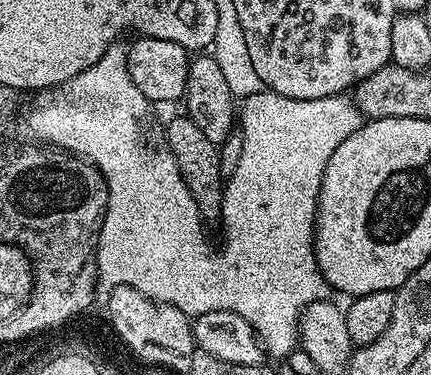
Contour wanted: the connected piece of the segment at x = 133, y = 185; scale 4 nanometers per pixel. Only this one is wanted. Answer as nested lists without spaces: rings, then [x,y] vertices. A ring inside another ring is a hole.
[[[119,41],[112,44],[104,53],[104,57],[100,57],[100,61],[96,61],[96,65],[76,73],[76,77],[72,77],[67,83],[59,83],[55,89],[39,94],[35,98],[38,100],[35,101],[34,108],[30,111],[30,116],[25,116],[24,119],[36,137],[57,139],[61,143],[66,143],[66,148],[72,146],[75,151],[82,151],[94,157],[94,161],[98,163],[98,169],[103,174],[103,178],[106,181],[104,201],[106,208],[104,224],[106,224],[106,228],[103,236],[96,240],[97,282],[101,286],[103,283],[103,288],[106,289],[131,287],[158,303],[167,303],[176,309],[180,309],[187,317],[197,317],[213,311],[231,311],[240,317],[244,317],[244,321],[248,321],[248,325],[252,325],[252,329],[257,334],[267,356],[278,355],[277,357],[285,357],[289,355],[291,351],[295,350],[296,344],[299,342],[299,319],[303,308],[309,303],[325,300],[328,295],[326,294],[326,291],[328,292],[327,281],[321,271],[319,271],[318,262],[314,256],[314,225],[318,210],[318,194],[322,188],[322,178],[324,177],[324,169],[328,165],[328,157],[332,157],[332,153],[336,153],[336,148],[339,147],[340,141],[352,137],[352,133],[356,133],[356,129],[362,127],[364,116],[359,111],[358,104],[354,102],[353,98],[347,97],[345,94],[329,95],[323,99],[289,99],[269,89],[258,89],[255,95],[248,96],[243,103],[241,100],[240,134],[242,136],[242,152],[240,153],[240,161],[236,165],[236,169],[224,183],[220,223],[226,226],[226,244],[222,247],[222,255],[217,255],[216,252],[210,251],[209,245],[206,244],[206,235],[202,232],[201,225],[203,226],[203,224],[200,222],[198,206],[193,197],[190,196],[190,190],[181,185],[170,187],[169,181],[162,179],[161,153],[154,147],[146,147],[146,118],[150,115],[152,104],[149,99],[144,97],[144,93],[140,93],[140,89],[136,89],[136,85],[128,73],[128,65],[126,64],[127,50],[128,47],[125,42]]]

